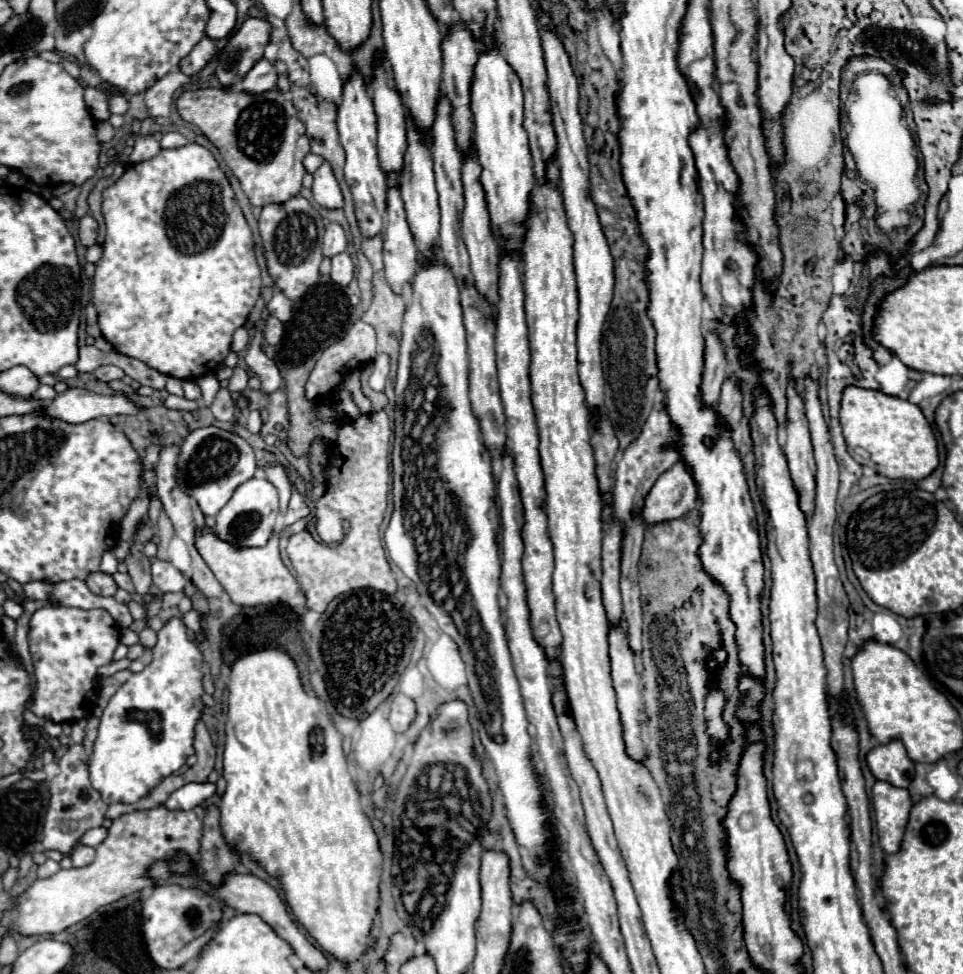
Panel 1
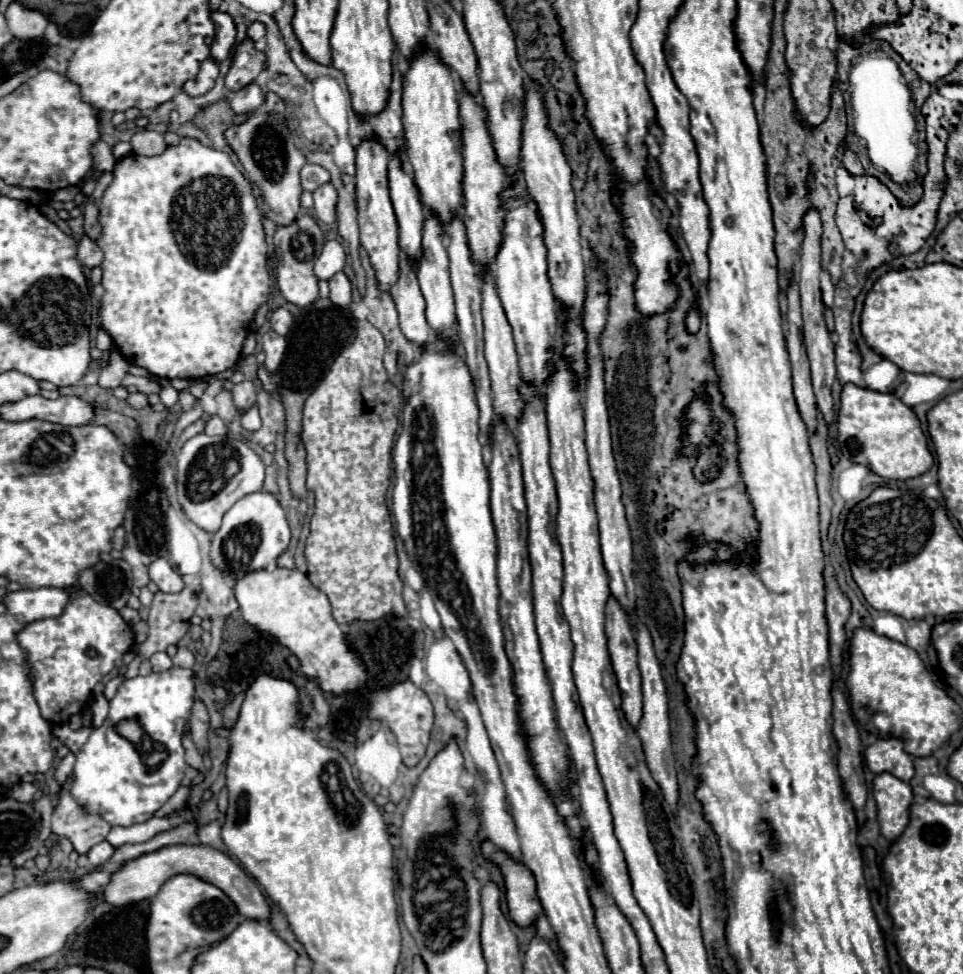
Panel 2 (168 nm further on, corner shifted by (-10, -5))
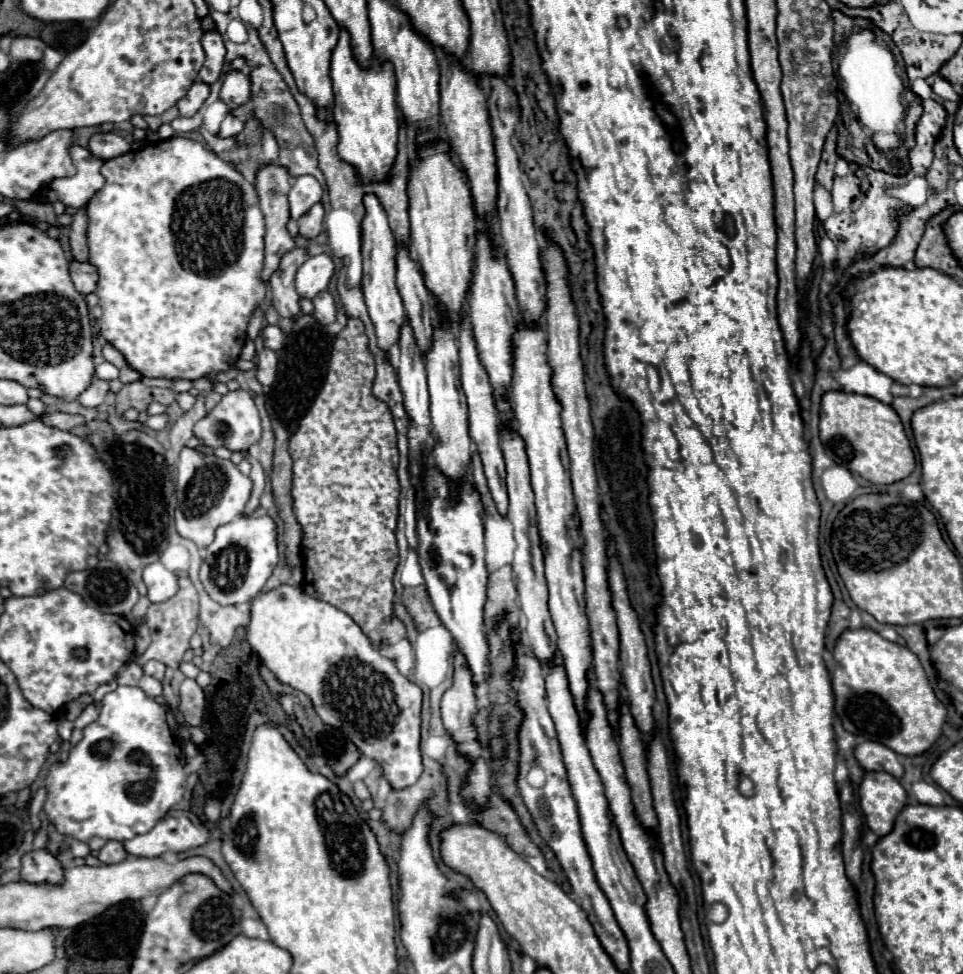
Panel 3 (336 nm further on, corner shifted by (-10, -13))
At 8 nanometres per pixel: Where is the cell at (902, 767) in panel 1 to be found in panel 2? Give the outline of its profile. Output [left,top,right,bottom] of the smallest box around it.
[864,738,916,782]

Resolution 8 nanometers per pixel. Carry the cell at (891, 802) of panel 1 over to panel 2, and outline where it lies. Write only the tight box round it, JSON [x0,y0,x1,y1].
[874,772,914,842]

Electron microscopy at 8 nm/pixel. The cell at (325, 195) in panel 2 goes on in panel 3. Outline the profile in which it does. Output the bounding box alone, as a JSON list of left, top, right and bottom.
[298,204,324,238]

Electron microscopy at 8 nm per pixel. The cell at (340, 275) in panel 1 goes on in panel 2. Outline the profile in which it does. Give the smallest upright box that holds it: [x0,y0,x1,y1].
[330,270,352,306]

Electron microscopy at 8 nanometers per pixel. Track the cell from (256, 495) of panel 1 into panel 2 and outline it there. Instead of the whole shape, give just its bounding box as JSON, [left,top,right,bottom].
[212,492,290,580]

